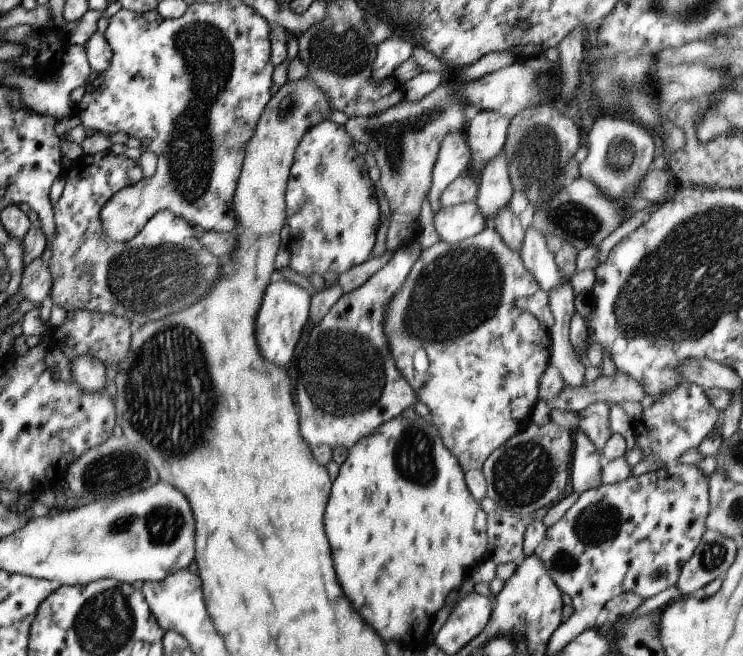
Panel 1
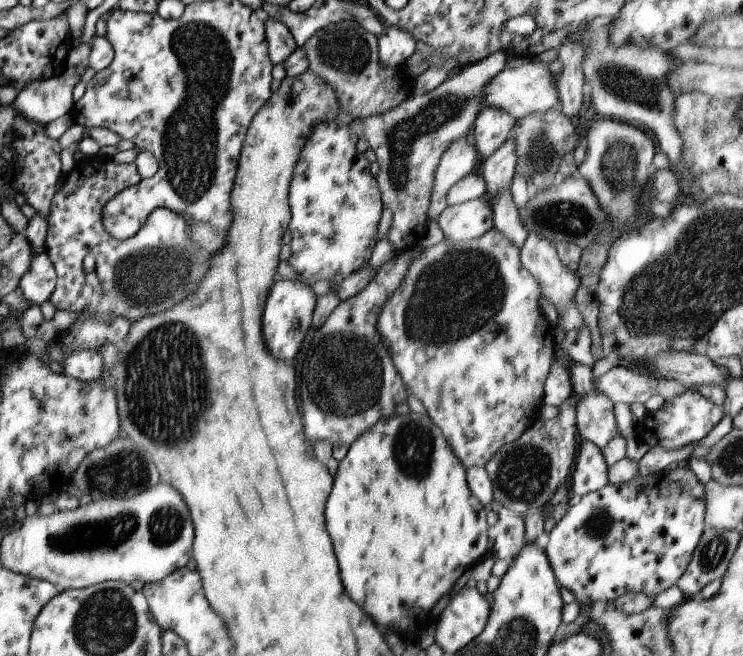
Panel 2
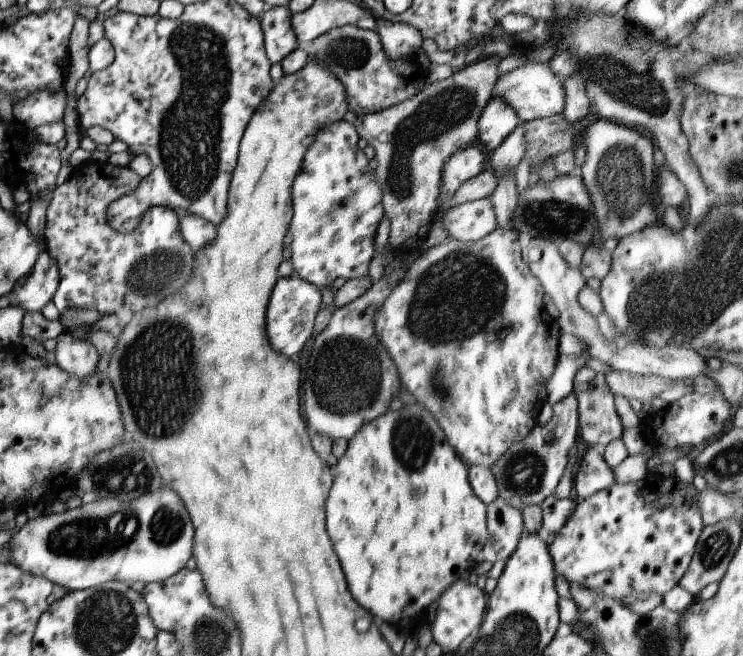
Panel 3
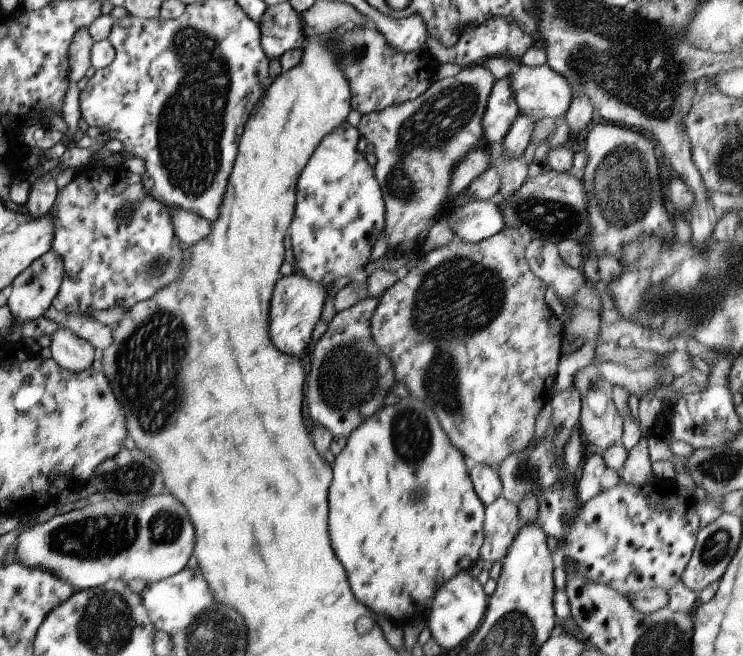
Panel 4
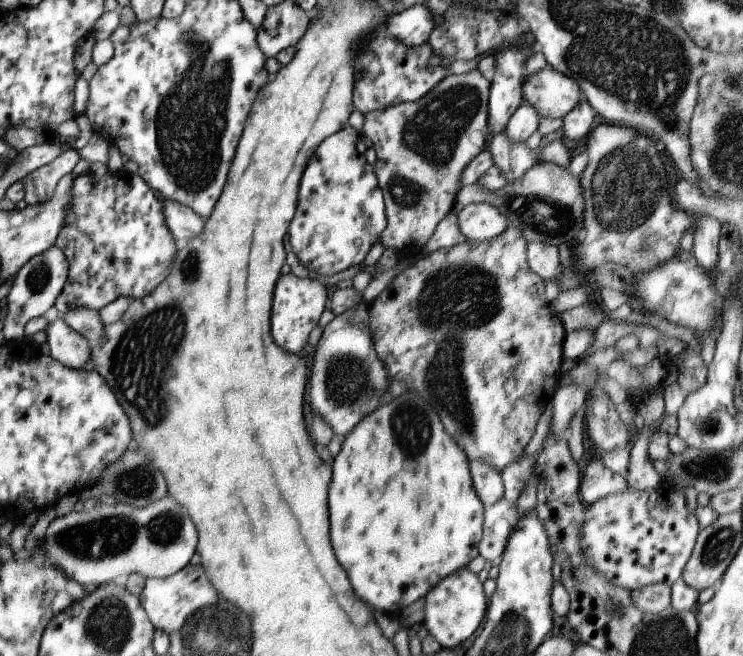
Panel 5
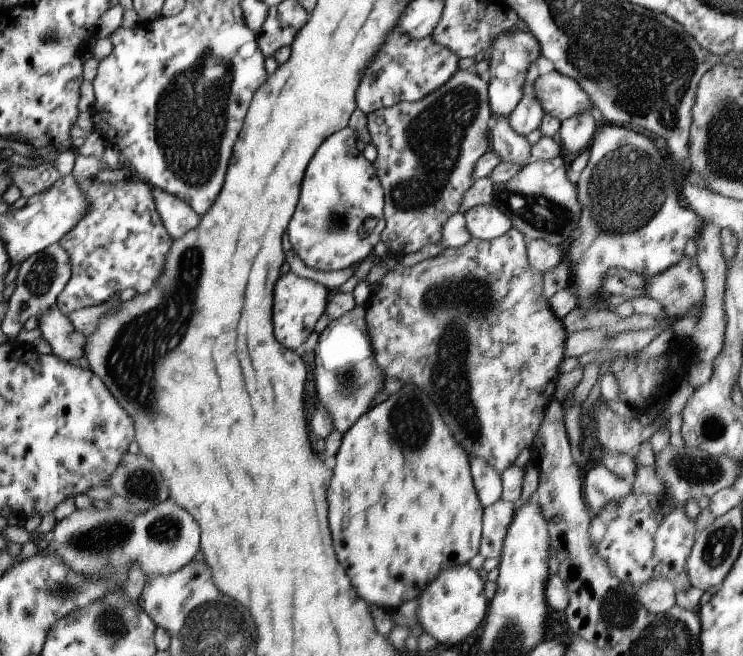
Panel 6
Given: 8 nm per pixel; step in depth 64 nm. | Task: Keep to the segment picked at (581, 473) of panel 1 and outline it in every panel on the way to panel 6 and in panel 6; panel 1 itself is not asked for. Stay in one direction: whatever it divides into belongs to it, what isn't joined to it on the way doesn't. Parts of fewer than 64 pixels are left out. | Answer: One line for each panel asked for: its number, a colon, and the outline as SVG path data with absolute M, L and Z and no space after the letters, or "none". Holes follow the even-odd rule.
2: M583 442L575 454L573 470L571 470L571 498L577 502L581 496L589 492L597 492L607 486L607 464L603 458L603 450L593 442Z
3: M589 448L581 456L575 468L577 468L577 474L573 478L573 488L575 488L573 500L575 502L581 502L615 484L613 470L603 460L603 454L599 448Z
4: M591 454L587 460L583 460L581 476L575 480L575 492L579 506L595 498L599 492L607 492L609 488L617 486L621 482L619 472L611 470L601 454Z
5: M591 460L581 476L581 484L579 484L579 496L581 496L581 504L589 506L595 500L601 500L603 496L609 494L619 494L627 488L627 480L621 474L615 474L613 470L609 470L603 460Z
6: M603 462L595 464L595 468L591 466L591 470L583 476L583 498L591 516L595 516L611 500L621 500L631 494L631 490L631 480L615 476L603 466Z

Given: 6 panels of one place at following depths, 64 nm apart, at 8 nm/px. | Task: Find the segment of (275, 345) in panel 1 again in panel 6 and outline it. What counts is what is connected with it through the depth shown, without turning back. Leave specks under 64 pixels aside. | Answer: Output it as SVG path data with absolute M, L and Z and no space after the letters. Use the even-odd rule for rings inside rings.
M293 272L279 276L273 290L273 334L283 348L297 350L307 340L307 336L315 332L313 326L327 308L327 292L329 290L325 286L307 278L299 278Z

